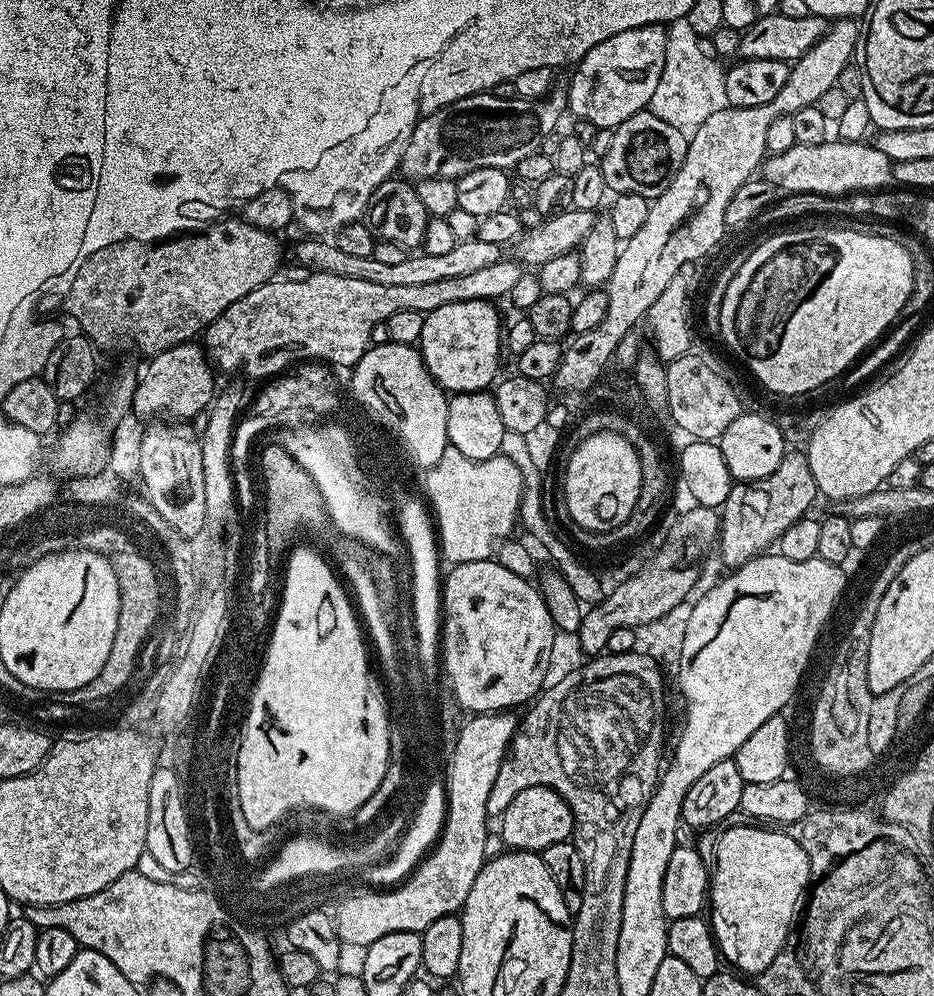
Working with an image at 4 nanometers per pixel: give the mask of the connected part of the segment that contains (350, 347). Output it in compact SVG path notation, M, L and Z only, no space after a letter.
M503 258L465 277L443 278L418 286L380 286L362 278L322 272L304 274L301 280L273 278L254 287L208 325L202 333L202 344L219 371L241 368L256 380L263 376L275 378L299 360L341 364L348 370L368 351L374 326L387 322L398 310L427 314L450 302L496 302L499 296L511 294L521 275L521 265L515 259Z

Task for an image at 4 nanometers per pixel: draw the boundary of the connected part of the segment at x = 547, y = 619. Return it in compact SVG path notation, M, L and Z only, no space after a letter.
M496 558L458 564L451 571L452 573L449 576L447 573L442 580L442 664L446 669L446 680L448 676L449 682L452 683L452 692L456 695L455 703L472 714L516 710L519 704L527 705L545 687L544 675L552 664L552 651L556 648L556 637L558 637L556 624L551 618L551 612L547 609L539 587L519 577L518 574L511 573Z

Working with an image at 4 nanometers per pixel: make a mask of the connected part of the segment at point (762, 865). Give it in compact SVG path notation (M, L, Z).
M747 824L727 827L724 832L717 837L714 849L709 893L710 908L713 908L710 923L721 957L736 966L734 968L739 973L757 976L768 968L791 937L790 930L795 927L801 902L812 880L809 856L796 838L784 830Z

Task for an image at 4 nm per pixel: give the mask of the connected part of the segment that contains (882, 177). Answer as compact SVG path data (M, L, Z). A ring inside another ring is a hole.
M832 138L814 146L797 143L790 150L769 155L762 165L762 176L784 194L813 192L823 196L847 196L854 192L887 189L893 183L893 163L876 148L875 143Z

